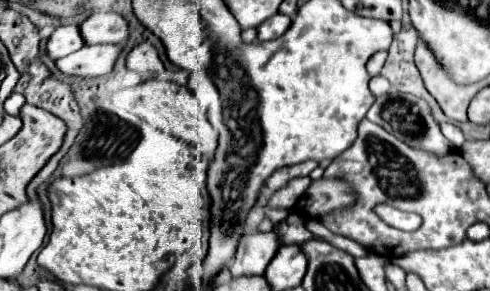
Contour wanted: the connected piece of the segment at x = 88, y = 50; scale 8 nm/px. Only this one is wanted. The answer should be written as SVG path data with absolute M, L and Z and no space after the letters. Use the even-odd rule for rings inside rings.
M102 44L102 46L82 46L74 54L56 60L56 68L68 76L104 76L112 72L114 62L120 54L120 44Z

